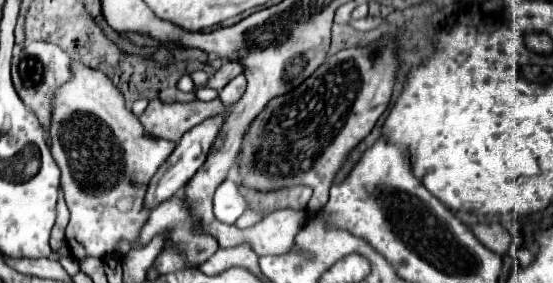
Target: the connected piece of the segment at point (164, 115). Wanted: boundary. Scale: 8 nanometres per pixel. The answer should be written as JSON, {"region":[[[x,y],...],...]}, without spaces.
{"region":[[[153,99],[143,115],[139,115],[139,121],[153,137],[179,141],[191,127],[211,115],[217,115],[221,109],[223,105],[219,99],[211,103],[163,103],[161,99]]]}

